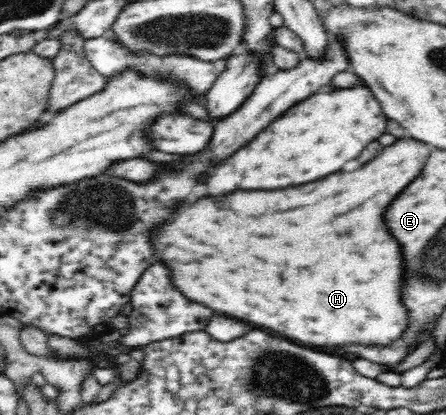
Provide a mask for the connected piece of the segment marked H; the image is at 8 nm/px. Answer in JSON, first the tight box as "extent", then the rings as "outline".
{"extent":[150,135,430,346],"outline":[[[409,135],[397,139],[392,146],[384,148],[372,162],[362,166],[354,172],[338,172],[332,176],[326,176],[318,182],[302,184],[302,186],[290,186],[286,190],[236,190],[222,196],[208,196],[200,198],[198,202],[176,202],[174,204],[174,218],[170,222],[164,222],[162,226],[156,226],[150,232],[150,244],[158,252],[160,260],[170,270],[170,284],[174,290],[178,290],[184,298],[198,302],[216,314],[226,314],[262,328],[270,328],[290,340],[298,340],[304,344],[316,344],[316,346],[336,346],[336,344],[388,344],[390,340],[398,338],[402,330],[406,328],[406,310],[400,304],[400,284],[402,284],[402,260],[400,250],[394,238],[386,232],[382,224],[382,212],[384,206],[390,204],[424,168],[424,164],[430,158],[430,145],[416,140]]]}

